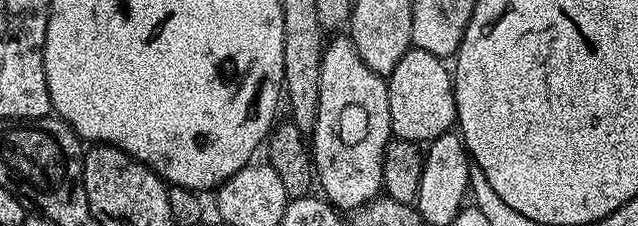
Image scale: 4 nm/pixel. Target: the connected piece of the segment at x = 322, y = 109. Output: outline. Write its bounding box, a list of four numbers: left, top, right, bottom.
[310,34,393,210]

